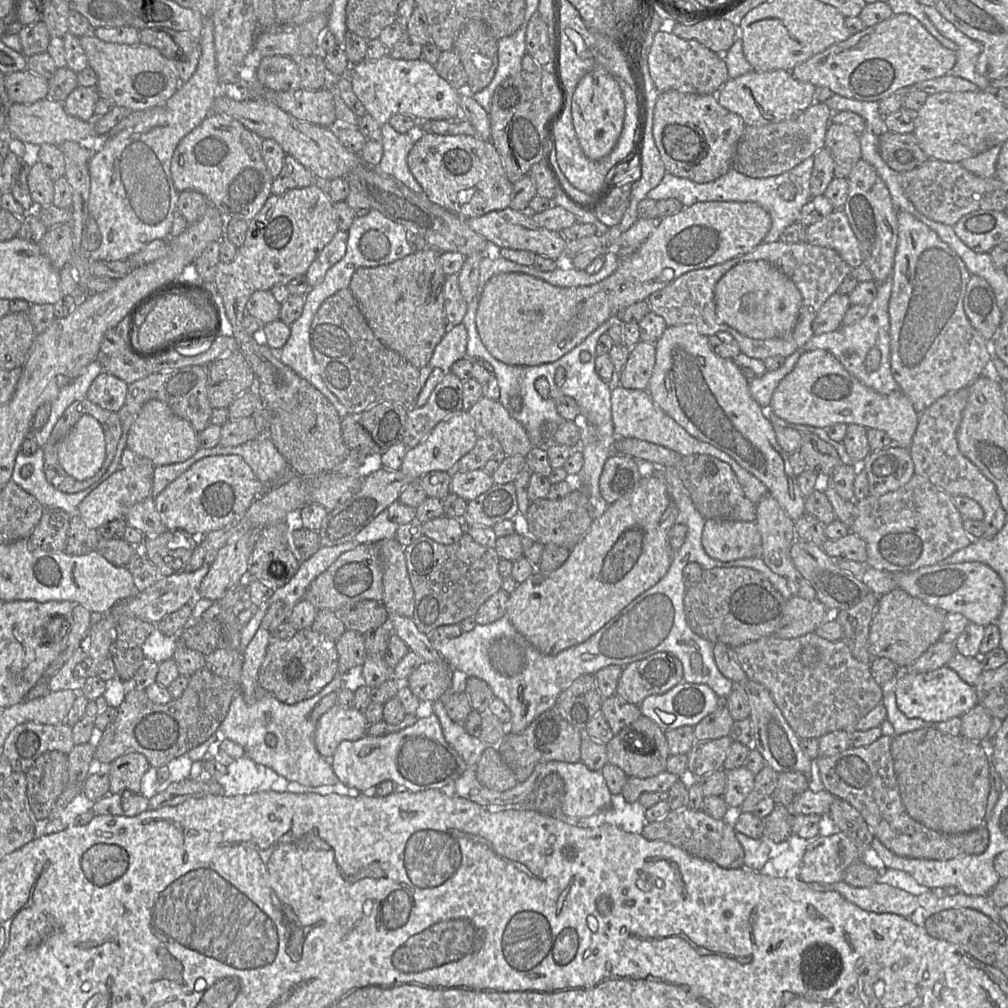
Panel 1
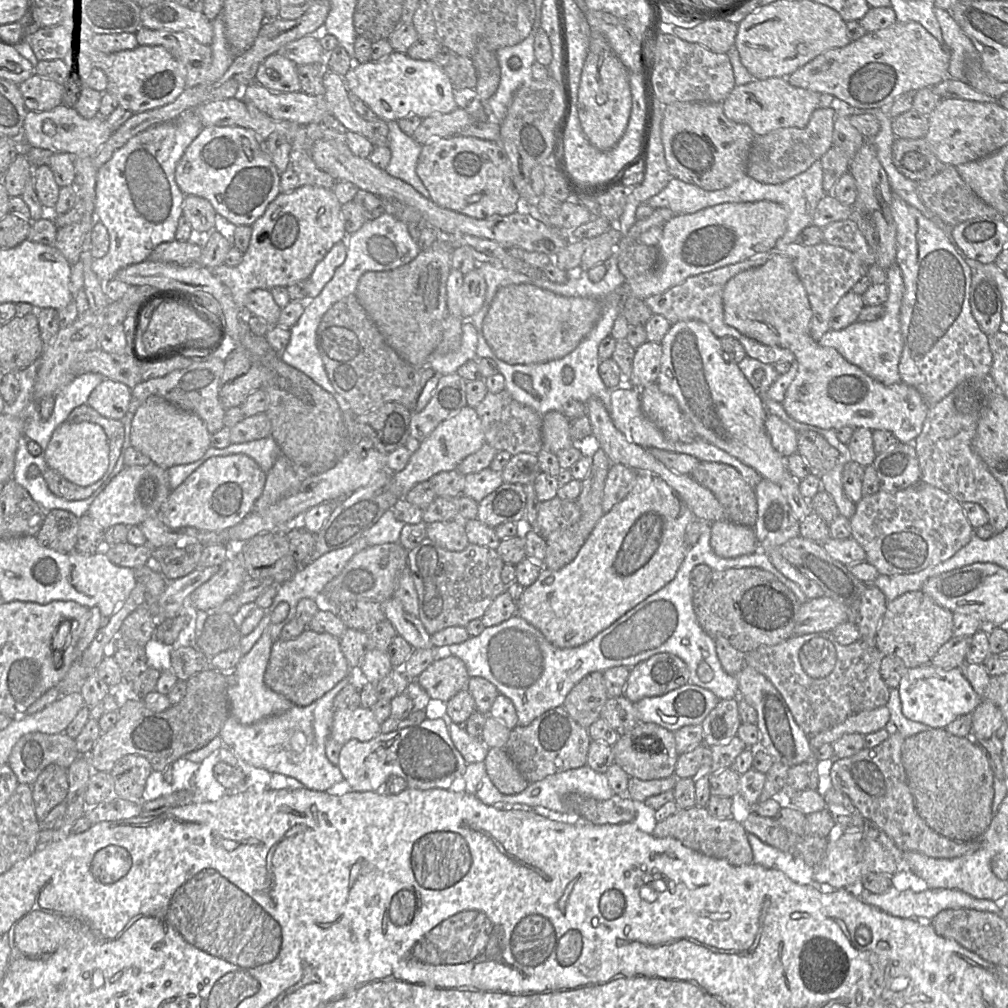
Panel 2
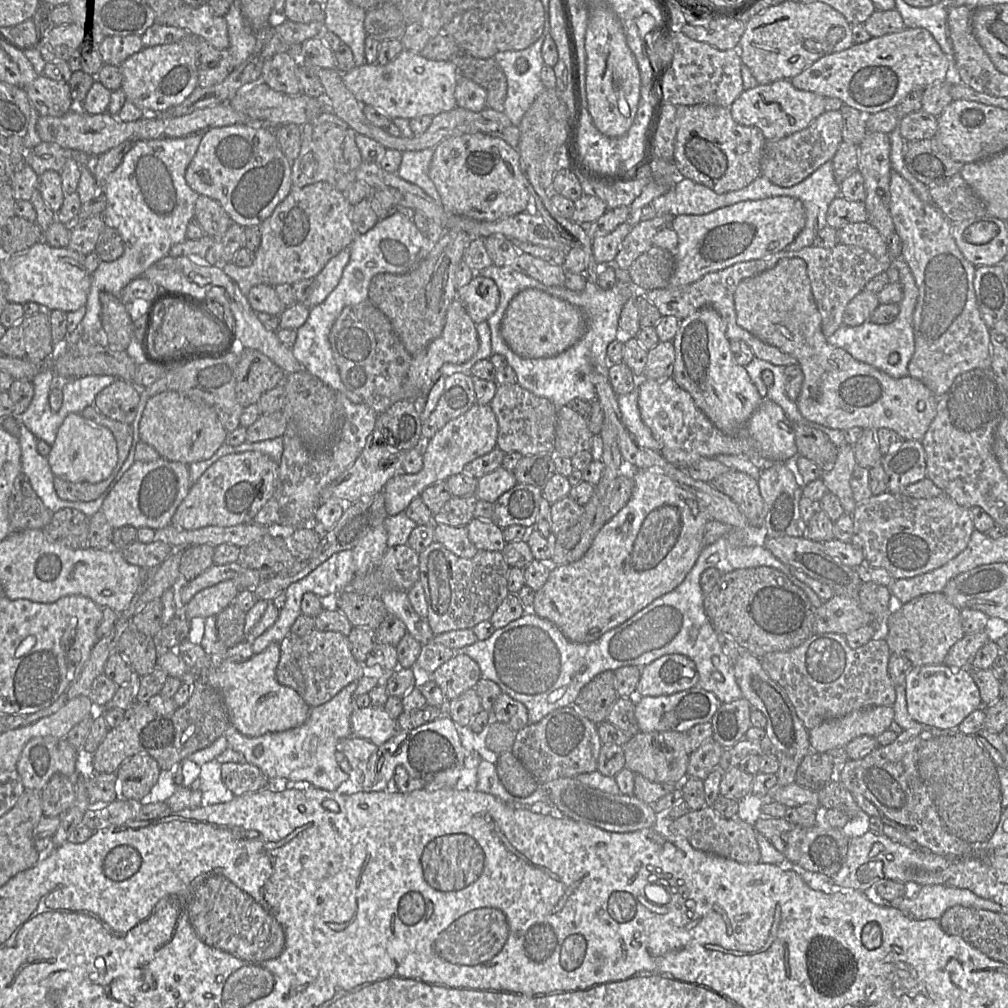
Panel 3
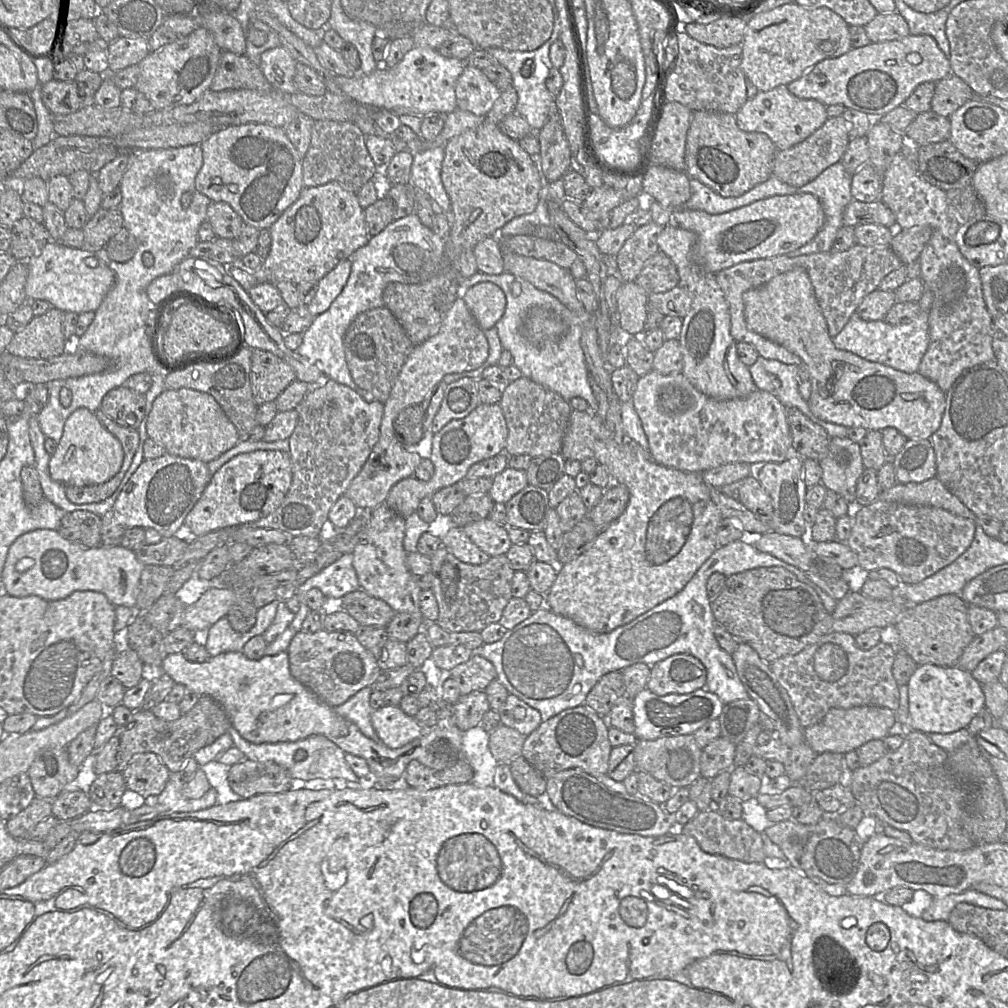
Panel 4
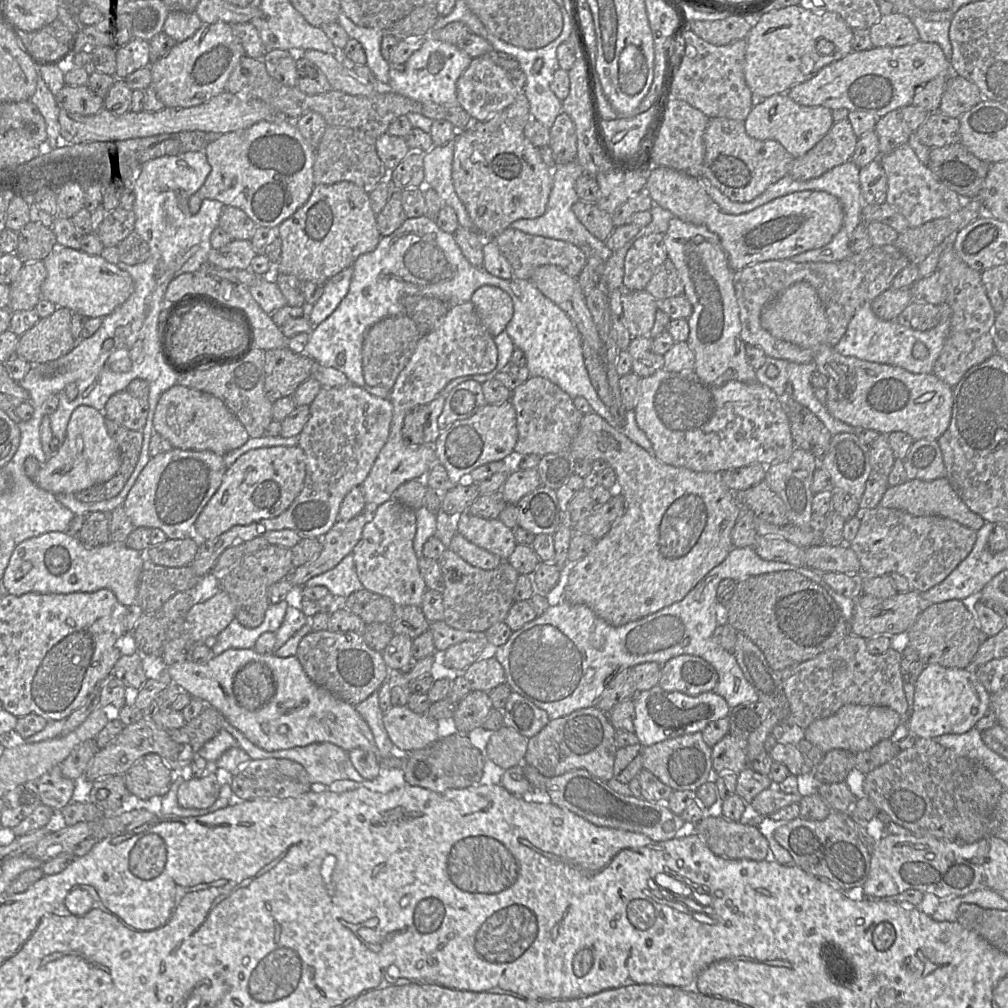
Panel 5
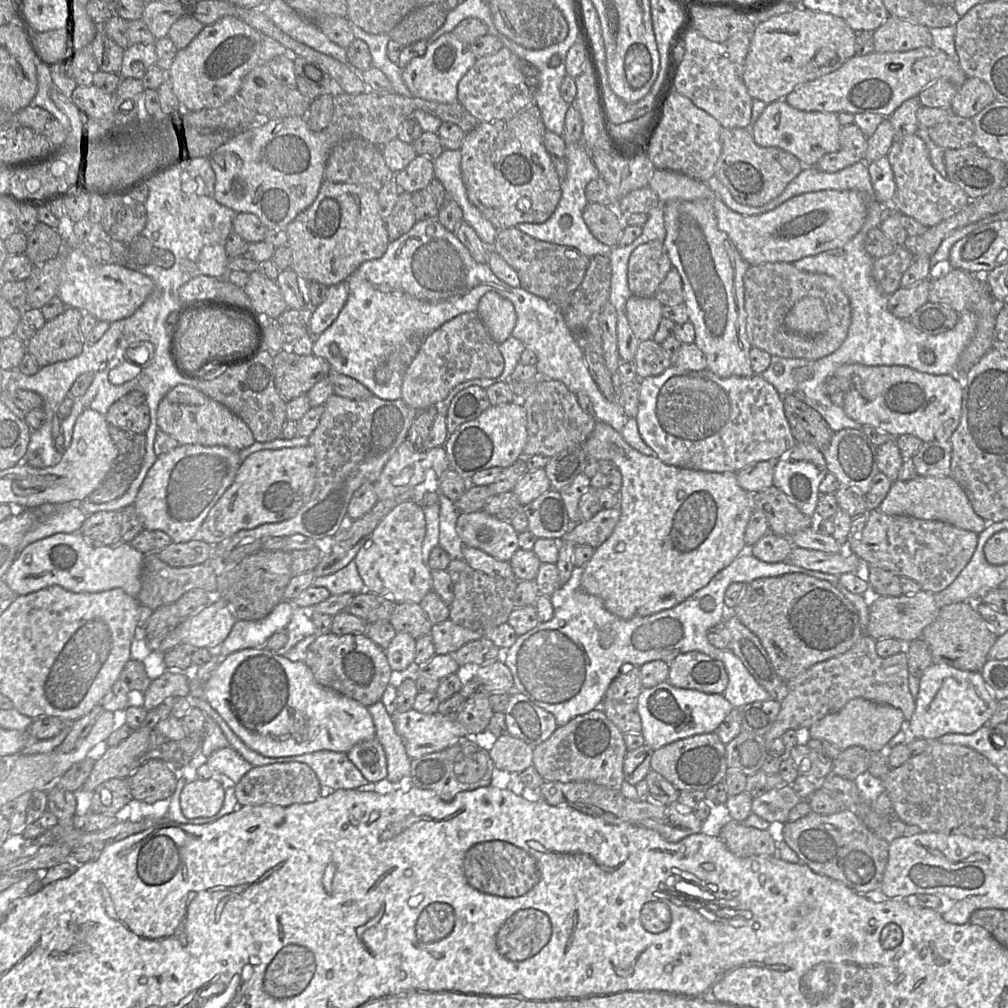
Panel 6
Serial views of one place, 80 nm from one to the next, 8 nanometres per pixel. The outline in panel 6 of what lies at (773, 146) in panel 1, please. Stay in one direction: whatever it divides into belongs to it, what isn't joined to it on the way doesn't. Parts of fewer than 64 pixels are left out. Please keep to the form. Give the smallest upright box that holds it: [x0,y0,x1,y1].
[815,124,867,172]

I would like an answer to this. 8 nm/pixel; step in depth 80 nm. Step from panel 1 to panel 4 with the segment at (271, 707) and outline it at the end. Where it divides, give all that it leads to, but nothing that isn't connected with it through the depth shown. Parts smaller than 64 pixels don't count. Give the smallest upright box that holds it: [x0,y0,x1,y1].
[227,687,382,781]

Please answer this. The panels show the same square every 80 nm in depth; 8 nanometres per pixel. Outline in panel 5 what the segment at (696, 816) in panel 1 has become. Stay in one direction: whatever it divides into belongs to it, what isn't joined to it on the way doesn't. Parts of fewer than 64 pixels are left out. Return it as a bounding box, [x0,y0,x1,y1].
[694,816,770,861]

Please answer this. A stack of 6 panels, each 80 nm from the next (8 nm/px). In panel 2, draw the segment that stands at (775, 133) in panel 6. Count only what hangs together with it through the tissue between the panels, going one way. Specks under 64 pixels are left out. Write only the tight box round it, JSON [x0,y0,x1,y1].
[721,77,820,135]

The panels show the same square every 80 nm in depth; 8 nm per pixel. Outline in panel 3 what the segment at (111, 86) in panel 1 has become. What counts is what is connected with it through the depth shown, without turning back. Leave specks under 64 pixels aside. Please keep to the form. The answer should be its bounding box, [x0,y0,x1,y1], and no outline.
[119,34,198,114]

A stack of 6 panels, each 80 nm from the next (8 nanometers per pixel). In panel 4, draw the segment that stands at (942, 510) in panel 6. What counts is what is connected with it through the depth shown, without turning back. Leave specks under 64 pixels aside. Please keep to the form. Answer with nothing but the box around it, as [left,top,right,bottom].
[878,477,977,524]

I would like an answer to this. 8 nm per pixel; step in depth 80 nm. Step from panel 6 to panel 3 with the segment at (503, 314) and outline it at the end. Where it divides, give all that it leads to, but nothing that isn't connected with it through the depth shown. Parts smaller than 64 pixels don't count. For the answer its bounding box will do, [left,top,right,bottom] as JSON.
[457,275,500,324]

